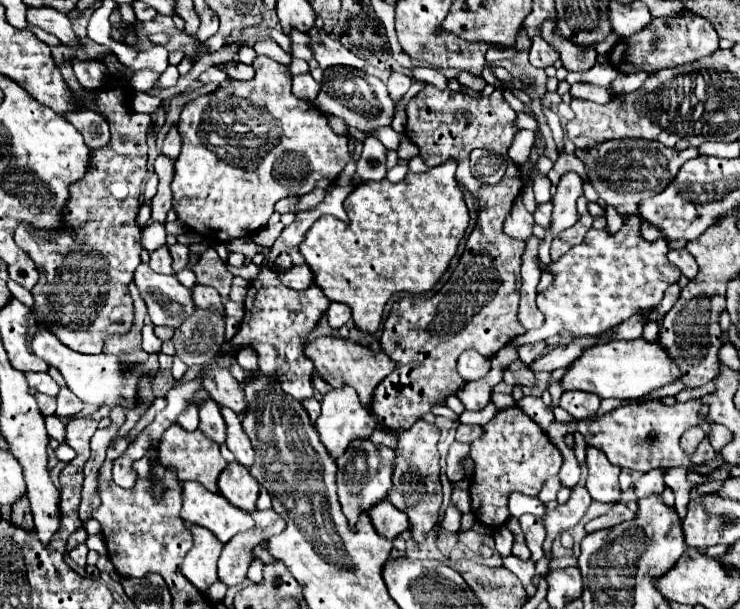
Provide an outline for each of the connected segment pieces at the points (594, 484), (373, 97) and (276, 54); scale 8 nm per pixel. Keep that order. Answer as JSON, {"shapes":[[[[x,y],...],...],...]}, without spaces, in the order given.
{"shapes":[[[[586,449],[586,467],[588,467],[588,493],[594,501],[600,503],[620,503],[620,467],[612,465],[600,451]]],[[[332,67],[324,71],[322,89],[314,101],[314,105],[322,113],[330,113],[336,117],[342,117],[350,129],[374,133],[378,127],[388,127],[394,117],[394,101],[390,99],[386,85],[378,79],[368,75],[364,71],[348,69],[348,67]]],[[[266,37],[266,39],[260,41],[260,43],[256,43],[254,49],[256,49],[258,55],[266,55],[266,57],[278,61],[280,65],[288,65],[290,59],[292,59],[288,53],[284,53],[284,51],[278,47],[278,43],[276,43],[274,39],[270,39],[270,37]]]]}

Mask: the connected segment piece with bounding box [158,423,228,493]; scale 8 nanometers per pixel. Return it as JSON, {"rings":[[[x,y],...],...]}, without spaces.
{"rings":[[[178,423],[172,425],[160,439],[158,459],[160,459],[162,467],[176,471],[176,477],[178,477],[180,483],[184,483],[184,481],[198,481],[204,487],[208,487],[212,493],[220,493],[220,489],[218,489],[218,475],[224,471],[224,467],[228,463],[220,455],[220,447],[212,445],[212,441],[208,441],[208,437],[204,437],[200,431],[188,433]]]}

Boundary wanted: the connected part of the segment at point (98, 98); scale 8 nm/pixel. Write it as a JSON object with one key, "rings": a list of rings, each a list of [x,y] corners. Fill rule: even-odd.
{"rings":[[[114,79],[108,85],[108,89],[100,89],[100,93],[88,93],[88,101],[96,103],[98,111],[108,117],[112,141],[108,147],[92,151],[92,165],[84,179],[80,179],[70,189],[70,199],[64,209],[64,223],[72,231],[72,235],[52,235],[38,229],[32,229],[30,225],[20,223],[16,227],[16,243],[36,261],[36,267],[40,271],[40,283],[36,289],[32,289],[34,297],[34,315],[36,319],[44,319],[48,323],[48,329],[70,349],[80,353],[102,353],[104,339],[110,335],[124,335],[130,331],[132,319],[134,319],[134,305],[128,291],[128,283],[132,281],[132,275],[136,267],[140,265],[140,227],[136,223],[136,215],[140,209],[140,185],[146,177],[146,131],[152,125],[150,115],[136,113],[130,107],[130,97],[126,93],[126,85],[122,79],[116,79],[116,83],[122,83],[122,87],[114,87]],[[64,241],[92,241],[92,251],[70,251],[66,249]]]}

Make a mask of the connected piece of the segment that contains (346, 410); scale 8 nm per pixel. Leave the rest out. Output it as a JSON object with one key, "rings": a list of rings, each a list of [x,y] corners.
{"rings":[[[352,387],[328,391],[322,397],[322,413],[314,421],[314,429],[318,431],[320,441],[324,443],[324,447],[328,449],[332,459],[338,459],[340,455],[344,455],[354,439],[370,439],[374,427],[376,427],[376,419],[372,417],[372,413],[368,409],[364,409],[360,405],[360,399],[356,397]]]}

